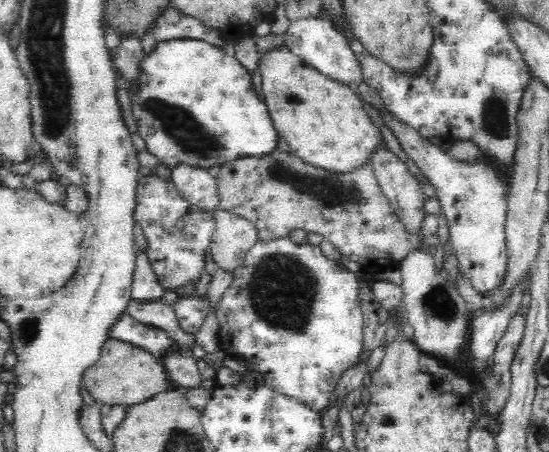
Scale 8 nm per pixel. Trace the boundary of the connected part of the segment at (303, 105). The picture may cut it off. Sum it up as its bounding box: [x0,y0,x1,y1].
[258,46,386,175]

